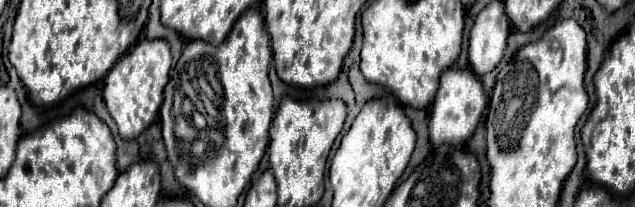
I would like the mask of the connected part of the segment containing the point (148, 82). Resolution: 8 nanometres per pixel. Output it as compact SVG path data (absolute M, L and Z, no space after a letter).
M142 39L108 71L104 79L104 101L124 139L138 137L156 119L162 89L168 83L170 65L172 55L166 39Z

